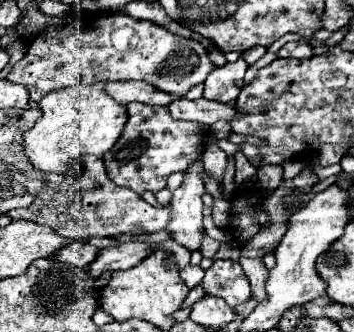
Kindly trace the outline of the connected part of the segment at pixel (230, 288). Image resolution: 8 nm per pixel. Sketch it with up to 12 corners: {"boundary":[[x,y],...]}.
{"boundary":[[213,261],[201,285],[231,309],[251,297],[237,261]]}

